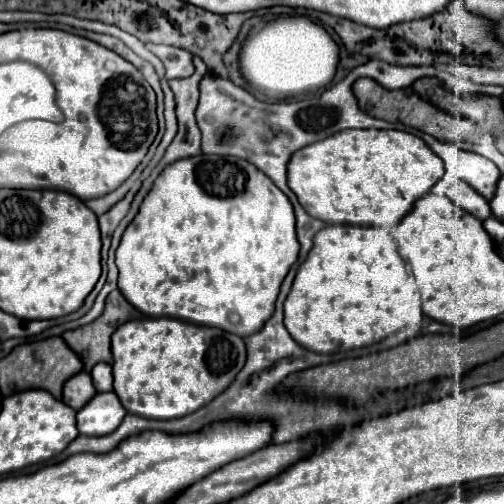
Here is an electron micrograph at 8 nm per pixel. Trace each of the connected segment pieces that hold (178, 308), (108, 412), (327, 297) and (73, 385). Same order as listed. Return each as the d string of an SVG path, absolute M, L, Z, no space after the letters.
M198 154L188 160L176 160L176 164L170 164L168 168L164 168L162 174L154 180L136 218L128 224L128 228L122 234L120 246L116 250L116 266L120 270L118 288L124 294L124 298L146 316L170 316L170 318L180 318L180 320L202 324L202 326L218 326L238 336L250 336L266 324L268 316L272 316L272 308L280 292L280 284L288 274L290 266L298 260L300 244L296 240L294 224L296 224L294 210L288 196L260 168L256 168L248 160L240 160L236 156L232 158L232 156L206 156L206 154Z
M114 392L96 394L80 412L78 428L84 436L106 436L124 420L126 410Z
M324 226L314 236L312 252L300 266L292 290L284 302L284 324L290 336L310 352L334 354L376 344L422 318L422 300L414 276L406 272L409 262L398 254L388 230L372 226Z
M80 372L76 376L72 376L66 384L64 384L64 402L70 404L80 404L80 406L72 406L76 410L80 410L92 396L96 394L96 388L92 386L92 378L88 372Z

